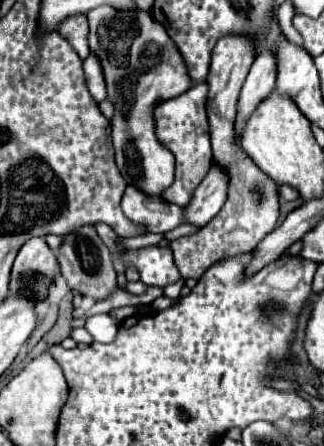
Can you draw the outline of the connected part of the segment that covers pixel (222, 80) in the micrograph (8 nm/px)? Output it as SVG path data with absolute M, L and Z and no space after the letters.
M226 36L220 38L214 52L212 52L212 64L210 64L210 74L206 78L210 92L208 92L208 120L210 120L210 140L212 140L212 154L214 154L214 162L224 166L224 170L230 176L230 188L228 188L228 200L224 204L224 208L220 210L220 214L216 214L216 218L212 218L212 222L208 222L208 226L200 228L196 234L192 236L184 236L180 240L172 240L170 248L174 252L174 262L182 274L182 278L200 278L214 262L218 262L224 256L234 256L240 252L248 252L254 250L258 246L258 242L276 226L278 222L278 192L276 192L276 182L272 178L268 178L252 160L250 156L242 154L240 150L236 150L234 146L234 116L236 116L236 104L238 104L238 94L240 88L246 80L246 74L250 70L250 64L254 62L254 46L246 36Z

